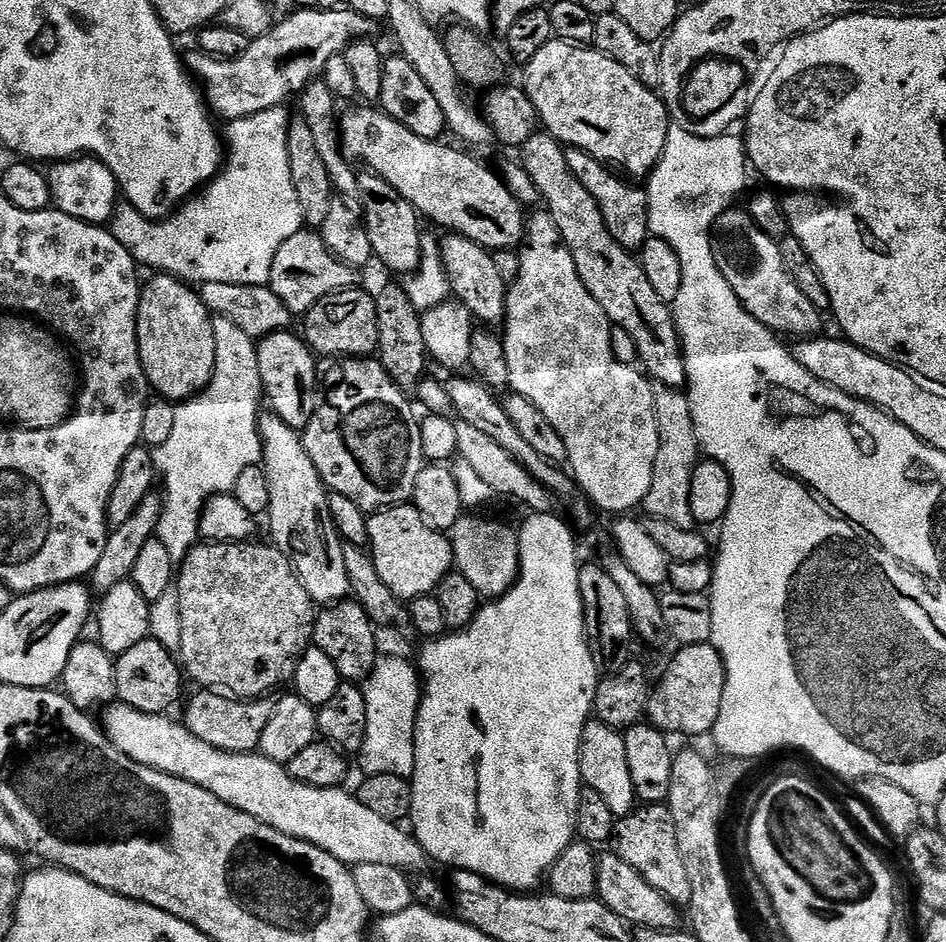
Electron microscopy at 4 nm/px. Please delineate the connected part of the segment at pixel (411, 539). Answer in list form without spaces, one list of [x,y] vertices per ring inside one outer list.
[[[408,502],[377,511],[373,516],[376,517],[367,521],[366,536],[368,532],[368,540],[372,543],[370,555],[382,582],[386,582],[388,589],[404,602],[435,593],[444,577],[454,568],[451,539],[433,527]]]

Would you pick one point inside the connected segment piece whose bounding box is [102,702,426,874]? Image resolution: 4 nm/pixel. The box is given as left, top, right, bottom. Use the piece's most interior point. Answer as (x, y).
(333, 820)

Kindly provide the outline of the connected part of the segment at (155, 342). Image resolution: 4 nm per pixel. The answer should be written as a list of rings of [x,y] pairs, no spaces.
[[[156,274],[152,281],[143,285],[140,293],[140,305],[138,306],[138,314],[136,315],[136,329],[138,330],[138,346],[140,347],[140,357],[144,363],[144,373],[148,376],[148,383],[153,389],[156,388],[161,397],[173,402],[183,402],[196,395],[201,388],[204,388],[212,381],[212,375],[216,369],[216,339],[214,338],[214,330],[212,329],[213,317],[208,311],[207,305],[204,304],[203,297],[195,287],[189,286],[181,277],[175,274]]]

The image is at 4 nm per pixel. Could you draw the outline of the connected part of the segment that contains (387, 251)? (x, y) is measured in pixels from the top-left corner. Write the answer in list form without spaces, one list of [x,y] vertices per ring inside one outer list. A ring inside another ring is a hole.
[[[372,170],[359,173],[359,195],[366,201],[364,218],[375,259],[377,261],[380,259],[392,272],[415,273],[419,269],[422,255],[422,243],[420,244],[422,217],[420,213],[386,177]]]

